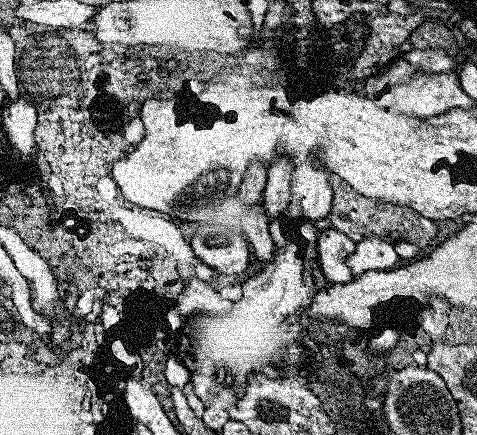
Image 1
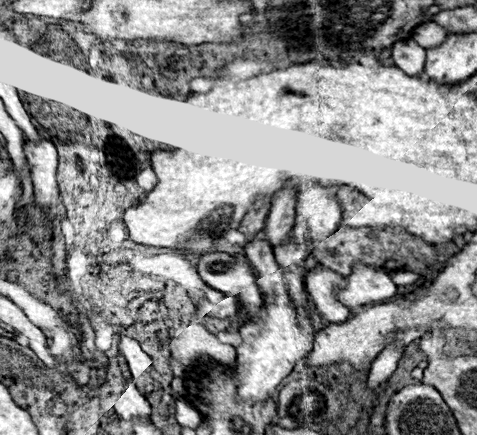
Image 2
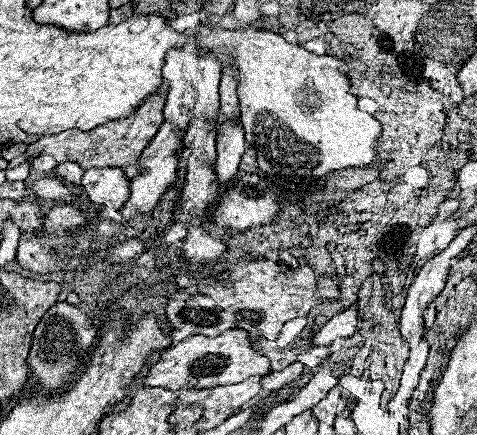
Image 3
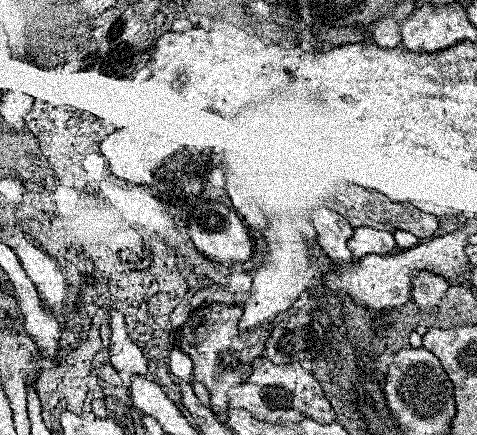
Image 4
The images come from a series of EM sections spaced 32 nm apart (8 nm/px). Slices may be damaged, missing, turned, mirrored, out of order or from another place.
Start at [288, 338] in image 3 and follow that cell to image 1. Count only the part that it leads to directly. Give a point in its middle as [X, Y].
[176, 375]

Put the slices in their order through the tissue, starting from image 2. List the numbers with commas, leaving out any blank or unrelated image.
2, 1, 4, 3

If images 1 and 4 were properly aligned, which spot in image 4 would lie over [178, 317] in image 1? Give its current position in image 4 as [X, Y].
[183, 314]

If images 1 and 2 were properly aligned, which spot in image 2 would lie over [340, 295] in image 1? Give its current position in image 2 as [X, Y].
[339, 333]

